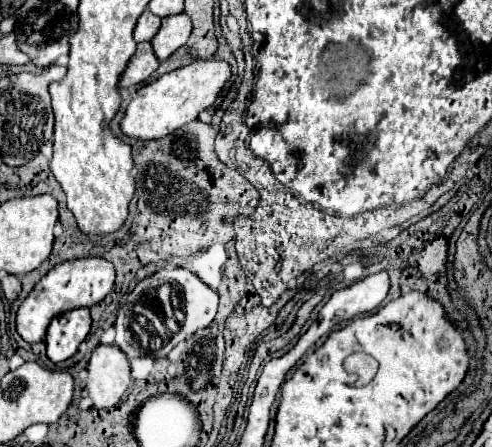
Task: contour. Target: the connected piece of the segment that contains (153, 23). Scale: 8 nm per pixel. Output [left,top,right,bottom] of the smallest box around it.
[135,9,161,43]

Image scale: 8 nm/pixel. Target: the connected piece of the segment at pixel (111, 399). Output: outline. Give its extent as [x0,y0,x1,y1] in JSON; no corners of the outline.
[85,325,133,409]

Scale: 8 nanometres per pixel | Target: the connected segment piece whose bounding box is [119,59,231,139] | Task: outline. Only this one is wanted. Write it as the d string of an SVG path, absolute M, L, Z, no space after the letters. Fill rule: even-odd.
M199 59L191 65L179 67L159 79L143 85L125 109L119 123L121 131L133 139L163 139L181 125L197 119L197 115L215 103L221 87L231 77L231 67L217 59Z

